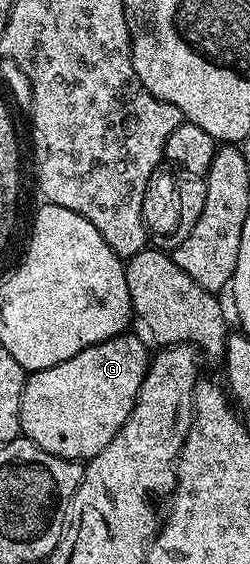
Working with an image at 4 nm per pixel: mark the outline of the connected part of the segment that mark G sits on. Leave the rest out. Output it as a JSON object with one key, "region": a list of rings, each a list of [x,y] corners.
{"region":[[[122,333],[115,339],[108,339],[105,343],[96,343],[94,347],[80,351],[73,359],[63,361],[59,365],[51,365],[42,371],[32,372],[26,378],[25,388],[21,394],[21,429],[24,438],[30,439],[35,445],[39,445],[47,453],[58,455],[61,459],[76,459],[78,461],[88,461],[94,459],[103,448],[114,439],[119,433],[121,426],[128,421],[129,415],[133,412],[133,406],[137,400],[137,394],[141,388],[141,382],[145,380],[145,371],[149,368],[151,362],[150,352],[145,352],[145,347],[136,339],[135,336],[129,335],[130,333]]]}

